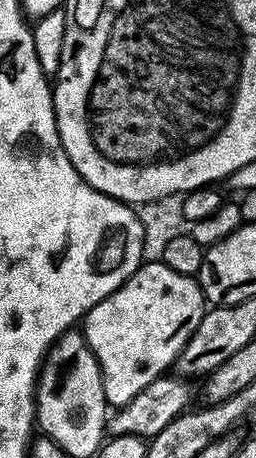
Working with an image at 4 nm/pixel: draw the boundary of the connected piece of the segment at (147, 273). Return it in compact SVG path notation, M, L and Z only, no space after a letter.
M162 262L140 264L139 269L118 290L87 311L81 331L91 352L97 358L99 371L103 373L108 405L122 406L129 403L134 396L141 394L141 390L145 390L145 386L149 386L149 382L164 375L170 369L167 367L170 364L172 367L178 361L184 346L197 330L204 311L205 301L198 279L177 274L177 270L169 270L169 266Z

